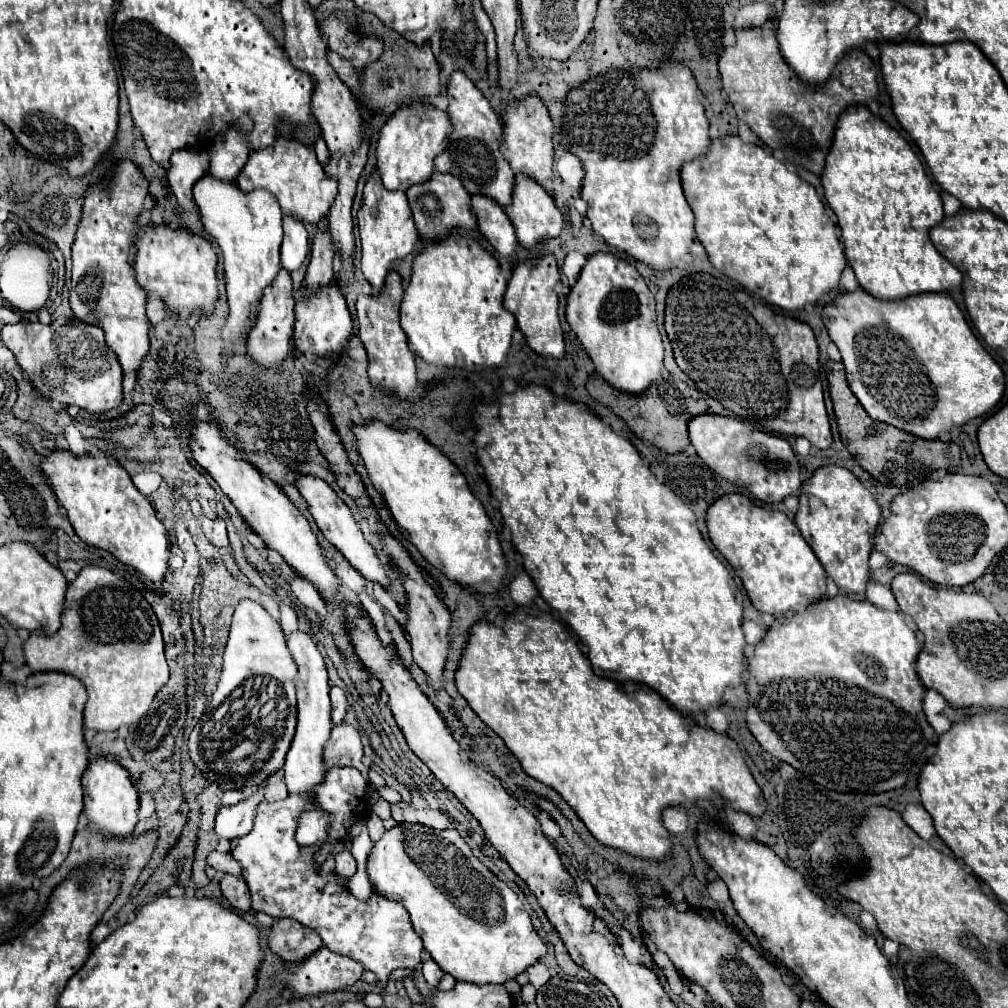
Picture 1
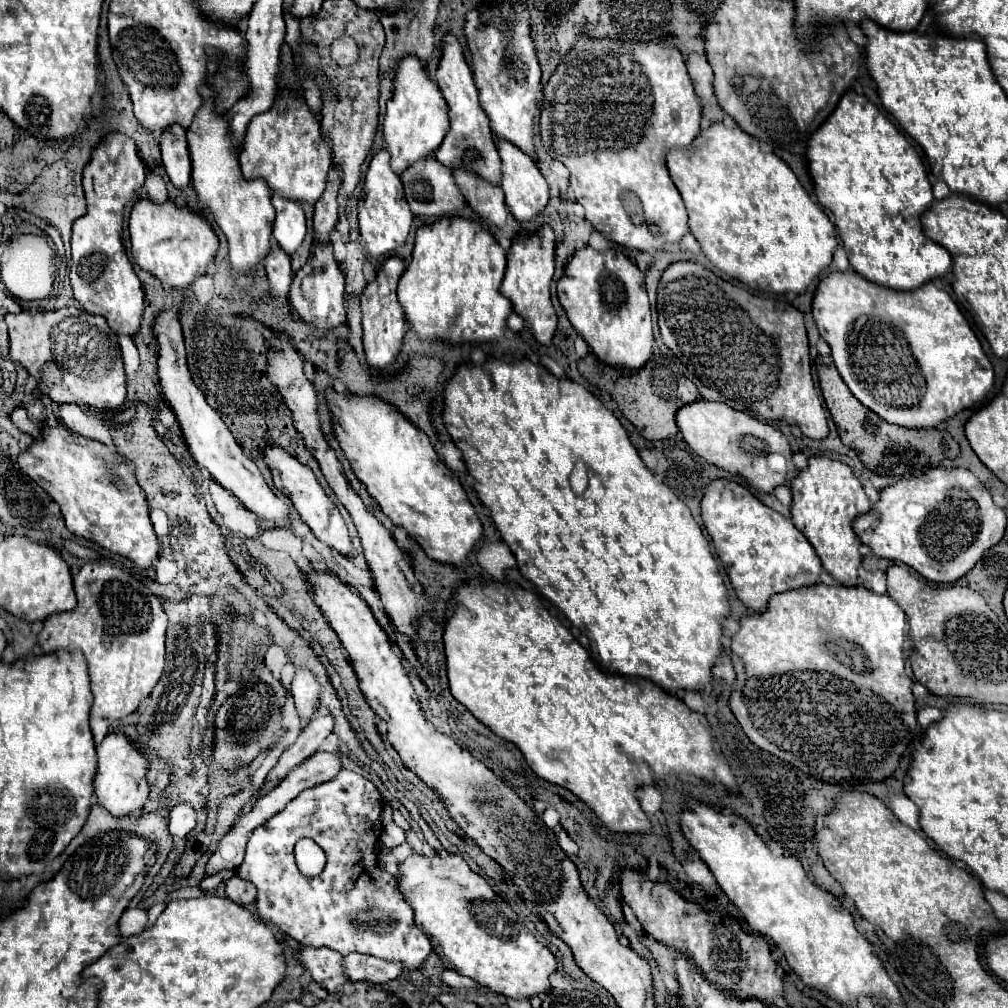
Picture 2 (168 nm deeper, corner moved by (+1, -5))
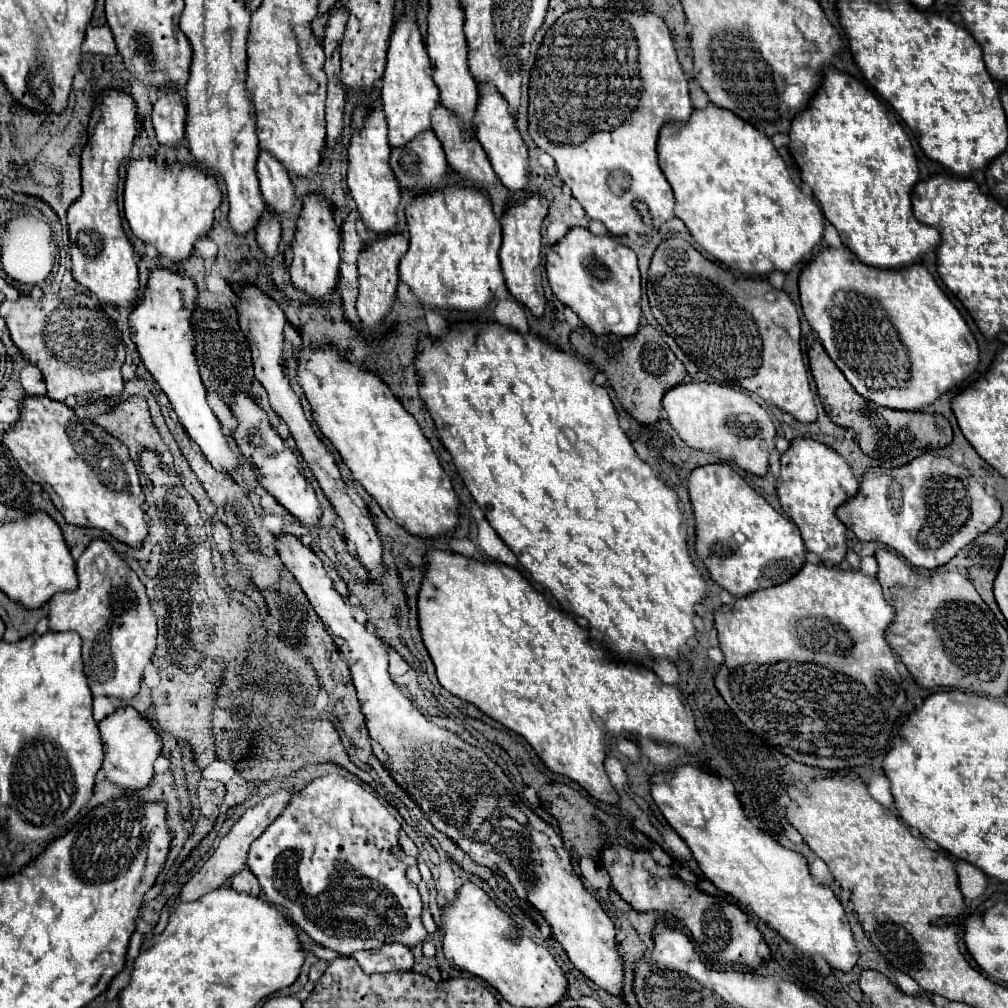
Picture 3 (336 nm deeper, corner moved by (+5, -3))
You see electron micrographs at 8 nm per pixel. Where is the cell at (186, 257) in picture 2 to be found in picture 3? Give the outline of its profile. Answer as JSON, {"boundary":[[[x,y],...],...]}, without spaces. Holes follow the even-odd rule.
{"boundary":[[[150,155],[130,159],[124,185],[124,213],[136,237],[152,243],[158,253],[170,257],[174,263],[184,261],[200,235],[208,233],[214,221],[214,211],[222,203],[218,181],[202,169],[164,163],[158,165]]]}

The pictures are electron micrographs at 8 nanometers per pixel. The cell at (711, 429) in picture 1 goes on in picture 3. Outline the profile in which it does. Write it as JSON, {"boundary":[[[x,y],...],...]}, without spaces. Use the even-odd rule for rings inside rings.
{"boundary":[[[688,379],[664,393],[662,407],[668,413],[668,423],[692,449],[714,453],[722,461],[728,459],[754,475],[768,471],[768,455],[774,449],[776,427],[768,413],[746,391]]]}

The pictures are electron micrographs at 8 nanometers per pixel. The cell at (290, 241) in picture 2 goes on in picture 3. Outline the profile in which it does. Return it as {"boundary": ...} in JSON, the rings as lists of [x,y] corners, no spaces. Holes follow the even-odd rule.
{"boundary":[[[260,151],[256,161],[256,175],[266,205],[278,215],[284,215],[284,211],[290,209],[294,203],[294,193],[290,177],[282,163],[278,163],[278,159],[274,159],[274,155],[270,155],[268,151]]]}

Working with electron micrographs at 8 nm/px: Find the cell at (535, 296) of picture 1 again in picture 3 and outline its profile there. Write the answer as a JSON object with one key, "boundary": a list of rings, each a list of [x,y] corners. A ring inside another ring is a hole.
{"boundary":[[[534,193],[524,203],[510,203],[504,211],[500,223],[502,223],[502,247],[500,247],[500,261],[502,261],[502,273],[508,285],[508,291],[512,297],[520,303],[524,303],[532,315],[540,317],[544,311],[544,291],[540,285],[540,227],[548,213],[548,201],[544,195]]]}

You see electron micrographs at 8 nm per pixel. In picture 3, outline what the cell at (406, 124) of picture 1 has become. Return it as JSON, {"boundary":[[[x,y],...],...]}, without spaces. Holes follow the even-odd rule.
{"boundary":[[[408,15],[398,17],[390,47],[388,47],[388,61],[382,77],[382,103],[384,113],[388,121],[388,139],[390,147],[400,147],[408,143],[408,139],[414,139],[418,133],[430,129],[430,111],[440,103],[438,87],[432,81],[432,63],[428,59],[422,33],[418,29],[418,23],[410,19]]]}

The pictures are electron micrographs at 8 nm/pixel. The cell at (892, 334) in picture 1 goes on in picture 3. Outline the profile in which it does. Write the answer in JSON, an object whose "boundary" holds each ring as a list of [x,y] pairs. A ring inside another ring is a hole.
{"boundary":[[[826,247],[802,269],[798,289],[804,317],[818,333],[830,359],[862,397],[878,405],[922,411],[978,367],[978,345],[964,317],[922,263],[902,267],[900,271],[880,271],[860,263],[848,247]]]}

